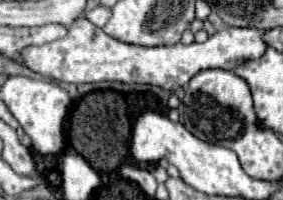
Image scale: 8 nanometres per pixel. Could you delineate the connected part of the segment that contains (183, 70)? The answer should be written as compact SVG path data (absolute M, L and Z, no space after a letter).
M85 17L73 21L67 27L67 35L45 43L31 45L21 49L19 63L39 73L43 77L51 77L61 83L95 83L95 81L121 81L121 83L149 83L163 87L167 91L175 91L189 83L193 75L205 69L227 69L235 71L239 65L251 59L259 59L267 51L267 43L263 39L265 31L253 27L227 27L215 35L211 35L205 43L175 43L167 47L141 47L121 43L109 35L105 35L99 27L89 23Z

